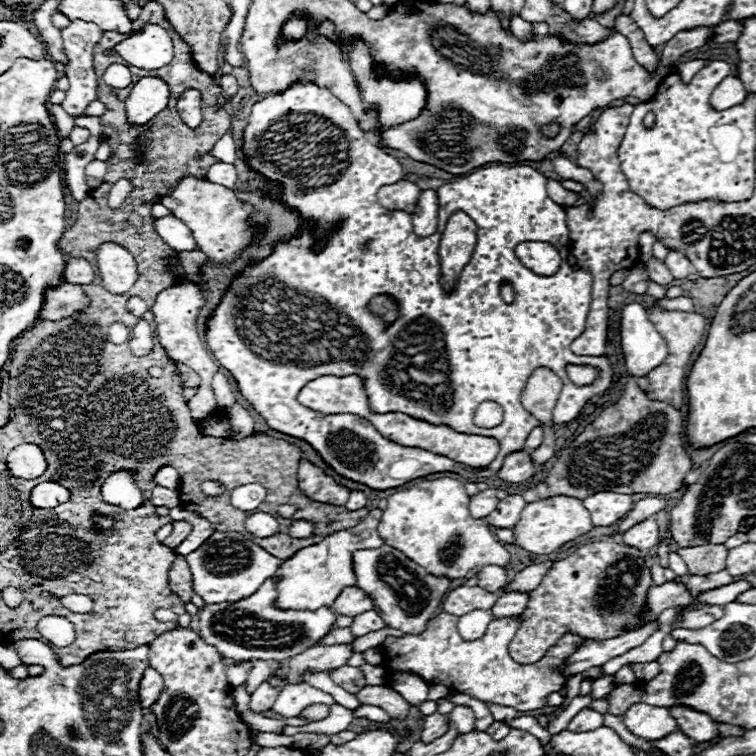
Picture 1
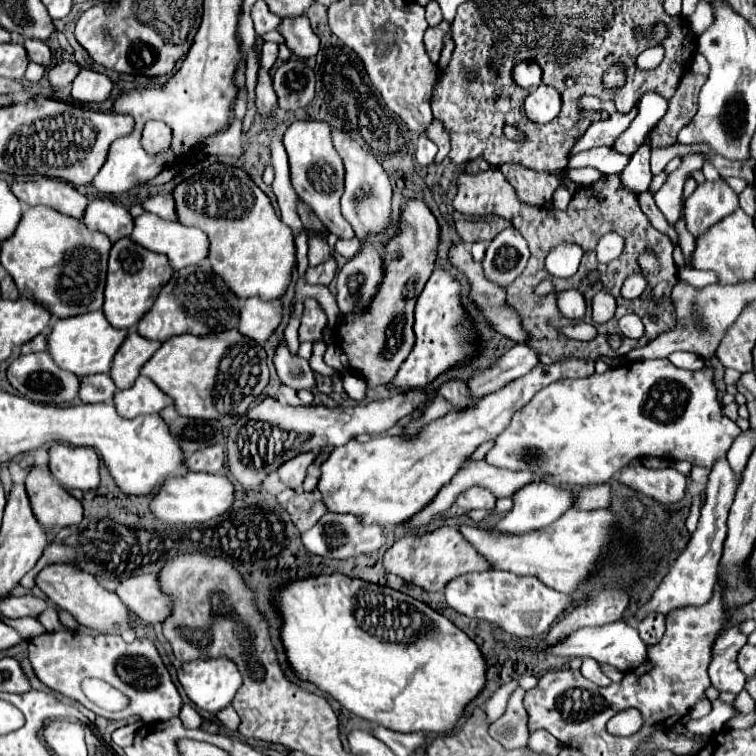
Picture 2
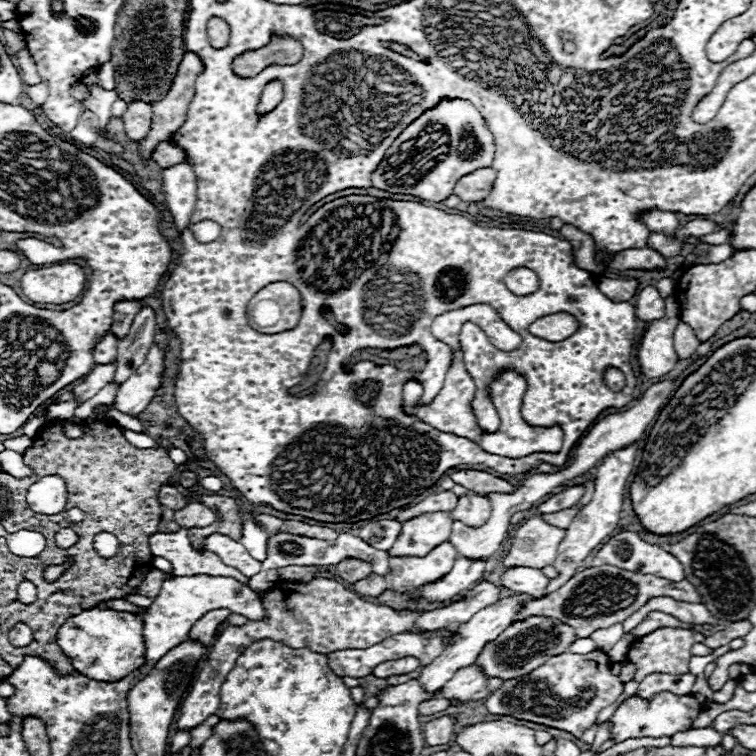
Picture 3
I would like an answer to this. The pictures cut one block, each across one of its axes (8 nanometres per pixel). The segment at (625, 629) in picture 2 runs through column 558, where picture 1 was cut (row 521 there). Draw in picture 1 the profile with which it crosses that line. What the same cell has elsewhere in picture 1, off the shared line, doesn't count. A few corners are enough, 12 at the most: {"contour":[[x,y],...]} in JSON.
{"contour":[[648,518],[624,532],[624,544],[648,552],[660,542],[658,524]]}

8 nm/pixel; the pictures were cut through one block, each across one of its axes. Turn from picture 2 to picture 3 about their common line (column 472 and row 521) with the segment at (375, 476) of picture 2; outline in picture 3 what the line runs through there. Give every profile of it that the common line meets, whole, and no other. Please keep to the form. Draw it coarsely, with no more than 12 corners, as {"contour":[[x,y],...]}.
{"contour":[[446,512],[402,524],[390,556],[426,556],[450,538]]}

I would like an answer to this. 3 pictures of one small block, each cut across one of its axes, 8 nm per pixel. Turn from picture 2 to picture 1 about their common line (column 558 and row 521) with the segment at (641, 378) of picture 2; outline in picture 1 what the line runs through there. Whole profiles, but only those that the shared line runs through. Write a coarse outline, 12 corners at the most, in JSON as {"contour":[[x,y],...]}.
{"contour":[[460,480],[388,496],[378,534],[434,576],[506,568]]}

